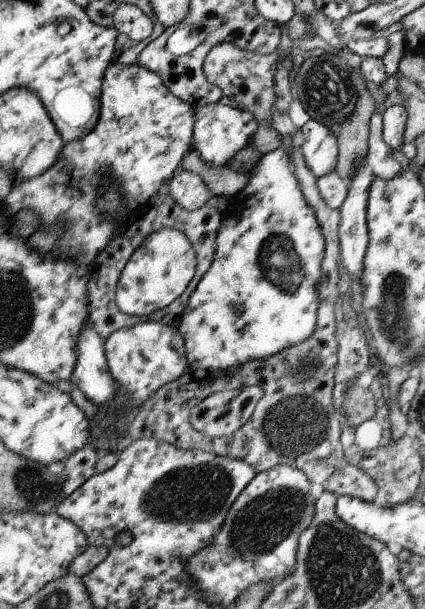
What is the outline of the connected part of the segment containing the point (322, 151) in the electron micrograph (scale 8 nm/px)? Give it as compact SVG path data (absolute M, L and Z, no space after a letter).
M314 119L306 122L299 131L303 136L300 153L314 176L319 179L334 171L339 155L336 135Z

